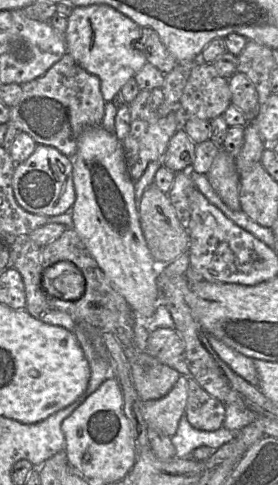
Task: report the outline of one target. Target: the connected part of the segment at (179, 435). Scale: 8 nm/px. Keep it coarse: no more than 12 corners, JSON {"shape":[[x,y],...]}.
{"shape":[[184,414],[171,442],[177,458],[200,446],[218,449],[237,432],[197,430]]}

